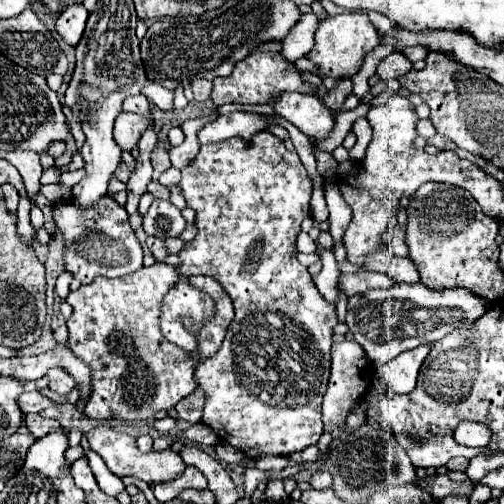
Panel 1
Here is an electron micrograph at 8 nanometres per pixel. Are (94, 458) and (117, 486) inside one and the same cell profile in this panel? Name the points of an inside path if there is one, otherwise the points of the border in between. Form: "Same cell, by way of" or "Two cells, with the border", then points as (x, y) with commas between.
Same cell, by way of (116, 485)

